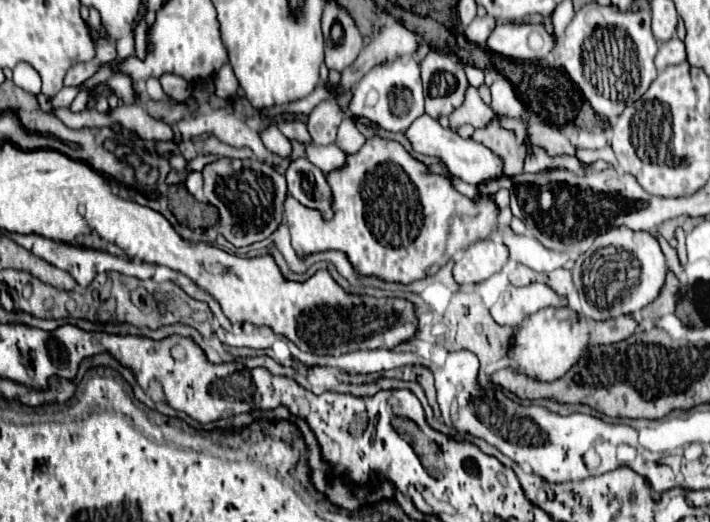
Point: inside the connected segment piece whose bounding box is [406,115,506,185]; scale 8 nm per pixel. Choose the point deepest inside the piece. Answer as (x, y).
(472, 162)

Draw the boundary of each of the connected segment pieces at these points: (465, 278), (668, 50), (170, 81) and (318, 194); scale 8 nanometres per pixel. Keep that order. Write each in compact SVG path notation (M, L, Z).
M490 239L472 243L454 265L454 279L460 285L482 283L498 273L508 261L508 247L502 243L490 245Z
M672 37L668 43L660 43L658 55L656 55L656 69L662 71L668 65L678 65L686 61L686 51L684 51L684 41L678 37Z
M164 73L160 77L160 83L162 83L162 89L166 95L178 99L178 101L186 101L190 97L190 83L178 75L172 75L172 73Z
M306 157L290 161L286 173L288 193L298 199L306 207L320 209L326 219L332 217L330 209L330 187L322 175L322 171L312 165Z

